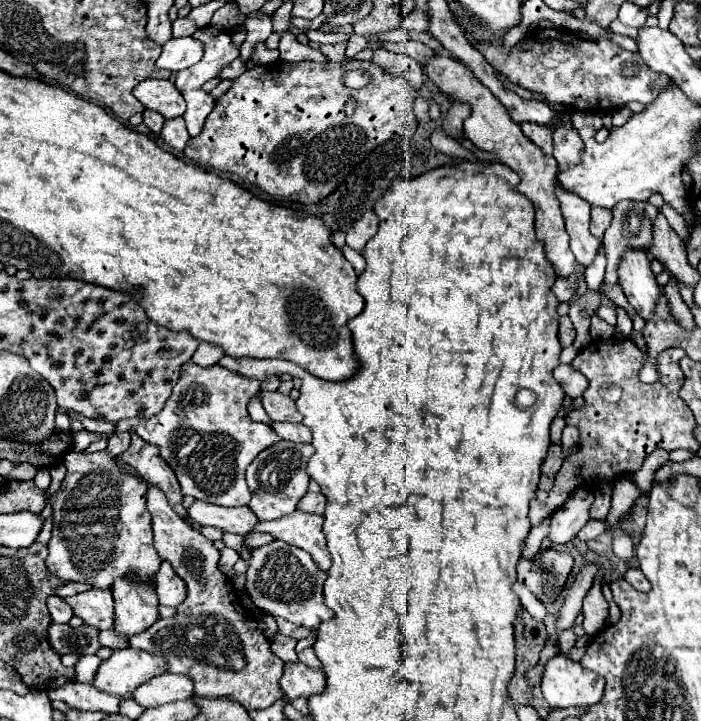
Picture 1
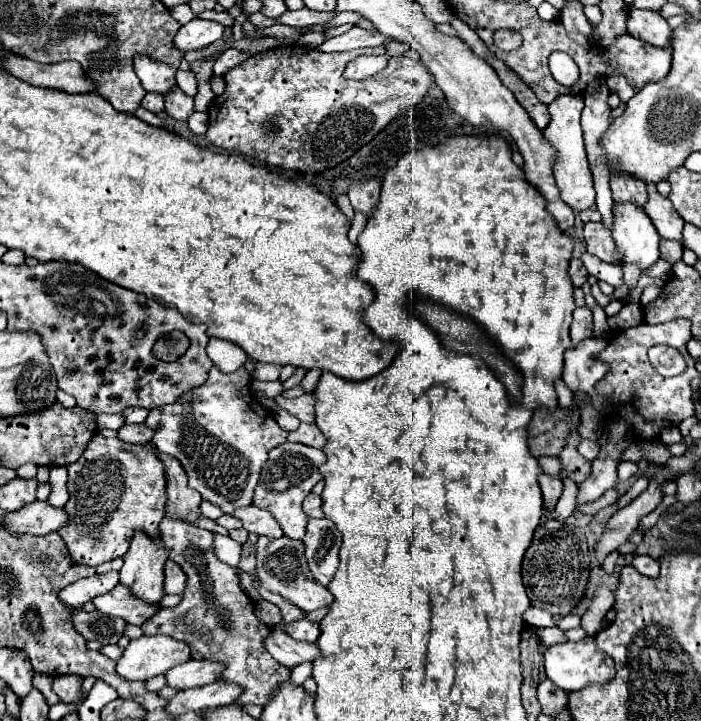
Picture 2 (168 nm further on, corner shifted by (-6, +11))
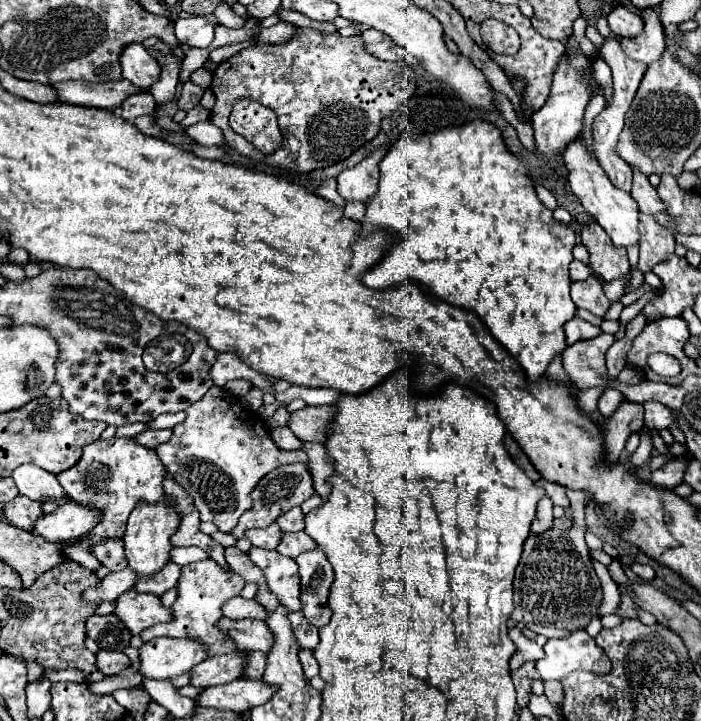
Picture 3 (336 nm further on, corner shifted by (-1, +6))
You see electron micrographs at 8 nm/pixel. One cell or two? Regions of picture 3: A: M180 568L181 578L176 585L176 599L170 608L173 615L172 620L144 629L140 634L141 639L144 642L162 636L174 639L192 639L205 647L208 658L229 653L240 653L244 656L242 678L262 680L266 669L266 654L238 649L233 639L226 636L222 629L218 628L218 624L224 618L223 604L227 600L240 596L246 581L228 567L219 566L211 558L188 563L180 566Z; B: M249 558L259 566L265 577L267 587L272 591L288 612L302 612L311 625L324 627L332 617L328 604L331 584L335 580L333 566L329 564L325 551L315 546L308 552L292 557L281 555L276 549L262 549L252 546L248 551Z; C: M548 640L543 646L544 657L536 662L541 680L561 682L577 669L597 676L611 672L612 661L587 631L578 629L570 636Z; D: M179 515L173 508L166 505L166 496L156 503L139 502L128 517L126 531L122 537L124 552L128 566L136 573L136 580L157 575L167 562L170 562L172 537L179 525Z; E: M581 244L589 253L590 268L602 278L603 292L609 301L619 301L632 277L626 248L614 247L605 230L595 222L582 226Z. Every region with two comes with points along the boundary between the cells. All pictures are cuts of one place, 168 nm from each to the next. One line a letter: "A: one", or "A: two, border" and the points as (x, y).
A: one
B: two, border (294, 560), (297, 565), (302, 611)
C: one
D: one
E: two, border (630, 273), (616, 278), (603, 281)

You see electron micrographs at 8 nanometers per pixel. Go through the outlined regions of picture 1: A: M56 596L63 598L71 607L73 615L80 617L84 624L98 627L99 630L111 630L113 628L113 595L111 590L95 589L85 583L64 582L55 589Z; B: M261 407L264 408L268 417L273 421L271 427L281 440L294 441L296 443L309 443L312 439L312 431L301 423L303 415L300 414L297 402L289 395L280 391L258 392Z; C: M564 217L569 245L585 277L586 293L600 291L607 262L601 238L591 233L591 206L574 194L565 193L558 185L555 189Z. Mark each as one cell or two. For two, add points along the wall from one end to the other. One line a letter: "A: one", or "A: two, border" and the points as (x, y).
A: two, border (91, 588), (76, 593), (62, 597)
B: two, border (273, 422), (286, 420), (289, 422), (300, 422)
C: two, border (602, 248), (598, 251), (594, 260), (583, 270)

